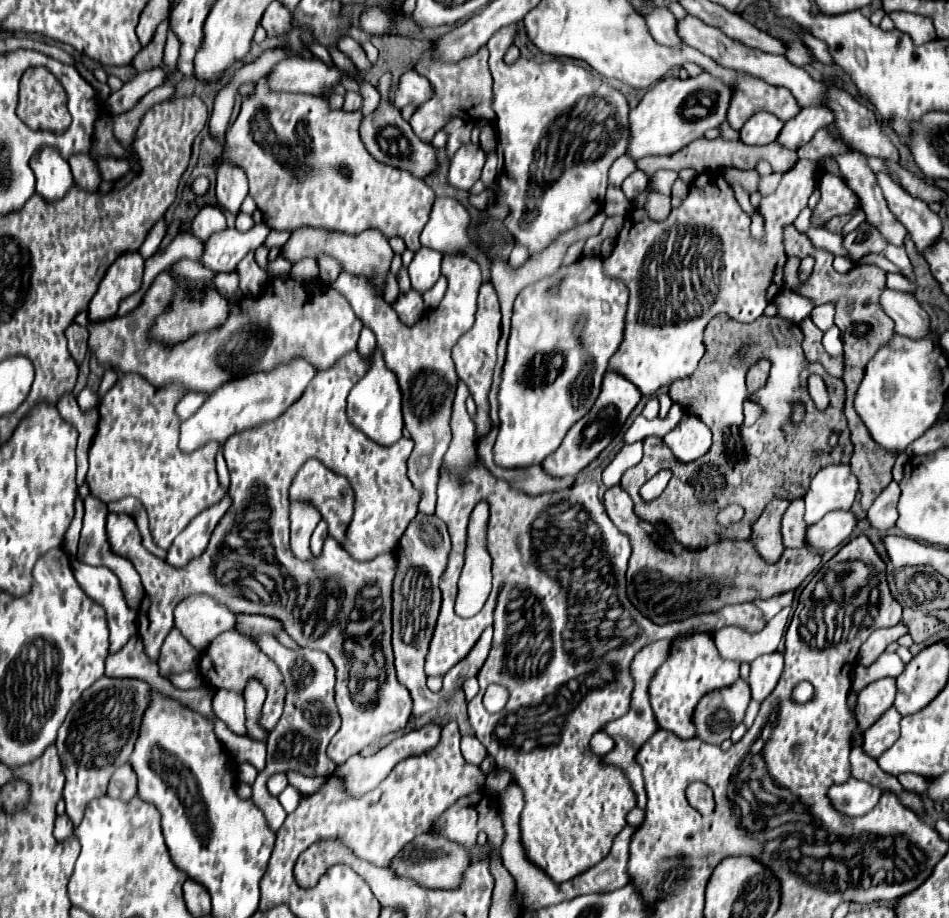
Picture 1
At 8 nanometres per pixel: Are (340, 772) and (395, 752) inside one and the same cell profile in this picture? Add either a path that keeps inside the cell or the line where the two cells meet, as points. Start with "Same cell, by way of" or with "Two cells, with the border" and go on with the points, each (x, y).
Same cell, by way of (367, 769)

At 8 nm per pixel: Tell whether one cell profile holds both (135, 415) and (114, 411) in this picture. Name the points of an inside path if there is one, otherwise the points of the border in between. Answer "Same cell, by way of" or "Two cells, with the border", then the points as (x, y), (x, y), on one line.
Same cell, by way of (126, 409)

